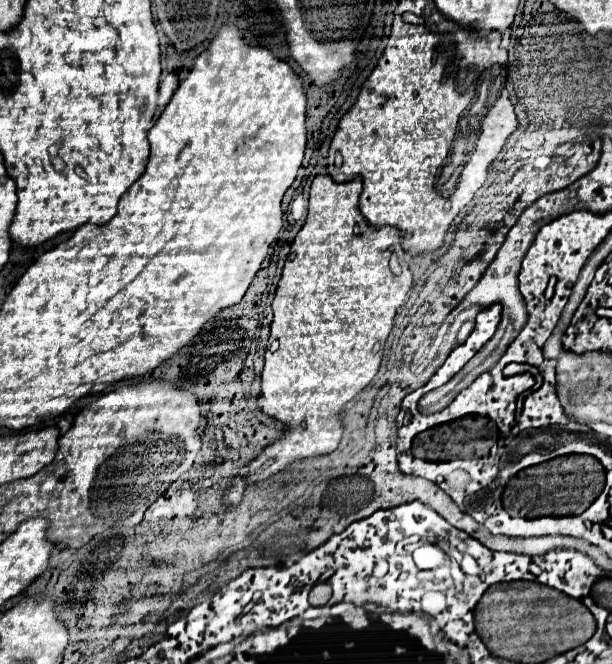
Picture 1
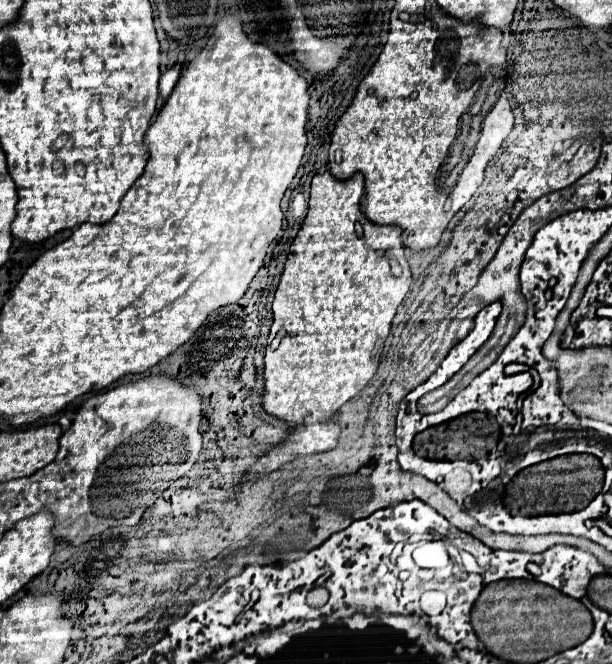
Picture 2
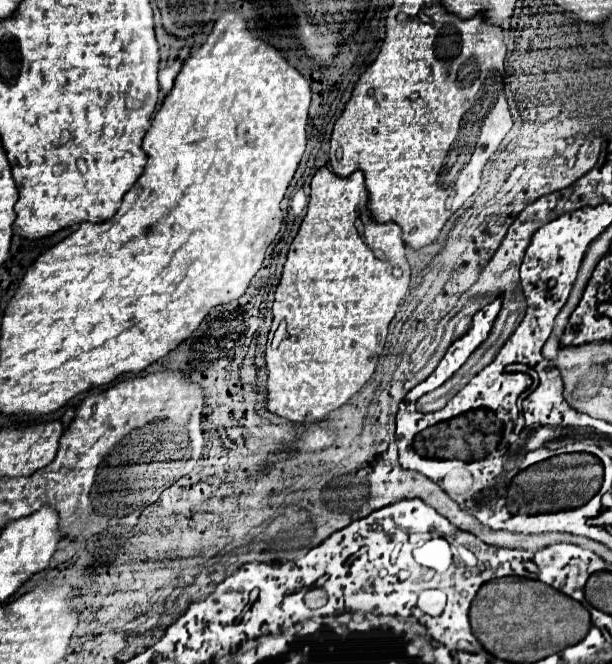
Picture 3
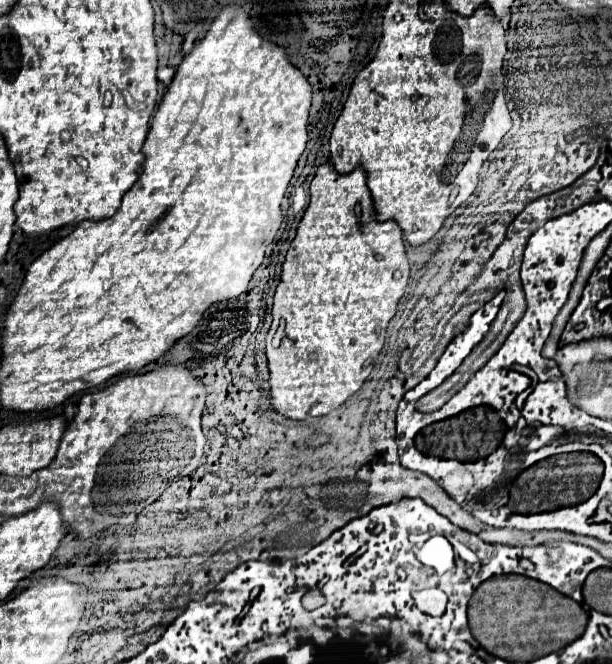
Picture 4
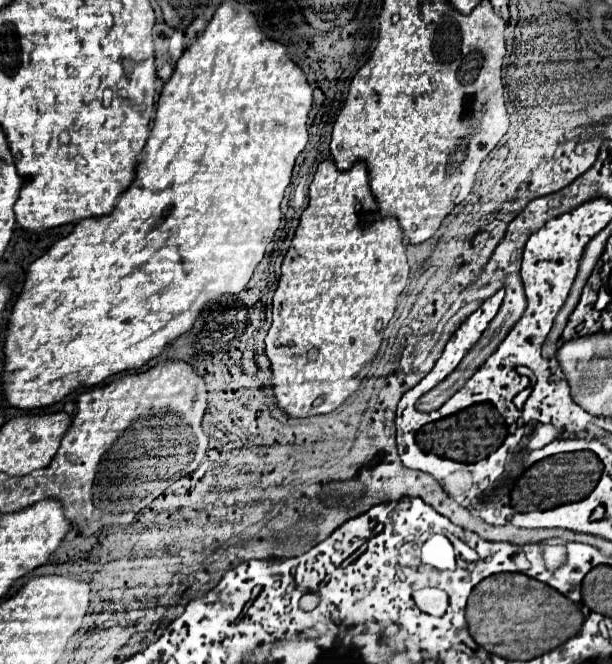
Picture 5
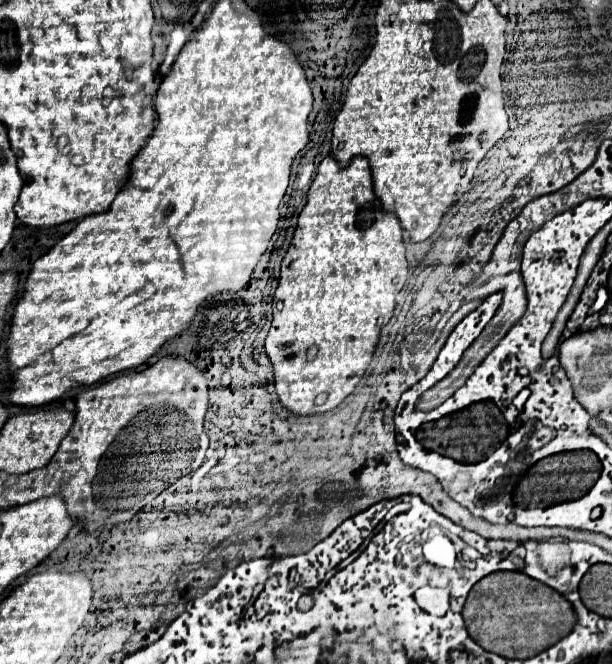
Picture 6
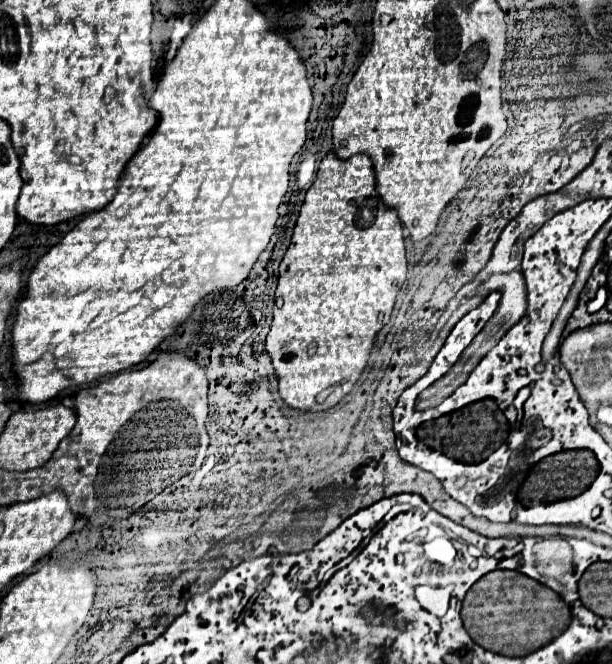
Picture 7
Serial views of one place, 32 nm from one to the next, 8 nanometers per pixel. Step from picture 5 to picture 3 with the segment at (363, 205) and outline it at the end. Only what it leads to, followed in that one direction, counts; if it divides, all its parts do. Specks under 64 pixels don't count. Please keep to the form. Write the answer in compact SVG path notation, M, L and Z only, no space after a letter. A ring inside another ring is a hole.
M330 166L318 168L312 178L308 212L290 244L274 296L274 322L266 344L268 410L292 422L316 422L346 404L348 398L370 380L386 342L388 324L394 318L400 300L406 296L408 286L410 266L406 260L402 230L394 222L380 224L372 218L364 174L356 170L350 176L340 178ZM394 266L402 270L402 278L394 278Z

